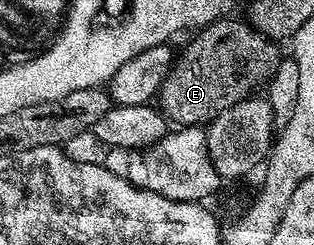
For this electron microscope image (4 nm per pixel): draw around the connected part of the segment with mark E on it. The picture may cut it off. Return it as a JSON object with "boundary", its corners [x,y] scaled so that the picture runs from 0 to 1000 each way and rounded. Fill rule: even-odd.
{"boundary":[[[710,65],[669,94],[666,106],[640,110],[631,139],[573,216],[557,233],[535,310],[516,331],[497,388],[500,429],[545,502],[570,518],[643,514],[685,486],[694,465],[726,441],[739,441],[755,416],[777,412],[812,380],[809,367],[844,355],[860,318],[879,294],[892,249],[885,220],[889,176],[866,155],[844,155],[822,122],[796,102],[793,86],[755,90],[736,65]]]}

